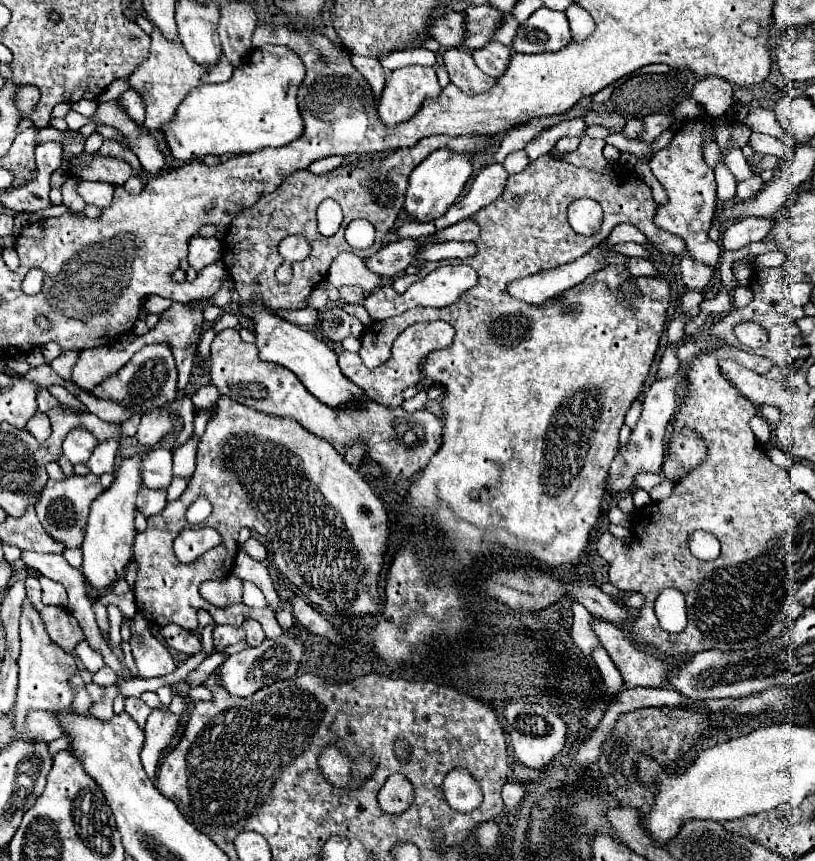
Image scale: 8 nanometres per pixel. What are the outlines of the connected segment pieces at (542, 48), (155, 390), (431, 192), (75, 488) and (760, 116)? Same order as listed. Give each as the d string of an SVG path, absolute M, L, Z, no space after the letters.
M540 7L526 23L518 27L514 51L520 53L554 53L570 43L568 19L562 11Z
M144 345L118 373L94 387L92 395L98 399L112 399L132 413L144 415L152 409L162 409L166 403L172 403L176 399L176 383L178 373L170 349L166 345Z
M438 149L428 159L424 159L408 179L408 191L404 201L404 211L408 219L418 219L420 223L426 223L430 219L438 219L446 213L446 209L458 199L458 195L464 189L464 183L472 175L472 163L464 155L456 155L448 149Z
M92 473L86 477L72 475L62 481L48 479L48 483L36 503L36 513L38 513L38 519L40 519L42 527L46 529L46 533L52 535L52 539L62 543L66 549L80 547L82 539L84 539L84 531L86 531L86 519L88 519L90 505L102 491L104 491L104 487L102 487L100 479Z
M752 107L750 113L748 113L748 117L746 117L746 125L748 125L748 127L754 127L754 129L760 131L760 133L768 133L768 135L780 139L780 141L788 147L788 151L793 153L794 139L790 139L790 137L786 135L786 131L780 129L780 123L776 121L776 117L774 117L772 111Z

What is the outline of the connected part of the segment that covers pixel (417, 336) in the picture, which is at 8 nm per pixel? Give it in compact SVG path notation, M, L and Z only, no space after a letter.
M430 321L430 323L418 323L418 325L410 325L406 331L402 331L398 335L398 339L394 341L392 347L392 355L390 359L380 365L378 369L368 369L358 353L350 353L350 351L342 351L338 355L338 365L340 371L352 381L356 383L360 389L364 389L366 395L370 395L374 401L384 403L386 407L398 407L402 405L402 391L408 387L416 387L416 383L420 381L420 365L424 361L424 357L436 349L446 349L450 347L450 343L454 343L454 327L450 327L450 323L444 321Z

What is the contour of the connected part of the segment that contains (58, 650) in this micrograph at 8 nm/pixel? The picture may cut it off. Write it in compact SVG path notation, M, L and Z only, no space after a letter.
M28 599L24 601L22 607L22 617L20 617L20 675L18 675L18 695L16 695L16 707L14 707L14 731L24 733L26 729L26 715L28 711L66 711L72 705L72 695L74 691L68 687L68 679L78 673L76 659L72 653L66 653L62 647L54 645L40 621L40 615L30 607Z

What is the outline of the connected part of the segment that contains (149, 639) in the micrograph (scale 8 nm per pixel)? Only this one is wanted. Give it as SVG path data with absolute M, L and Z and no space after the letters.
M140 613L136 615L136 633L144 637L142 645L138 645L134 639L130 641L132 655L136 659L136 667L138 667L140 677L142 679L150 679L150 677L162 677L162 675L172 673L176 669L176 663L174 663L172 655L152 635L150 623Z

